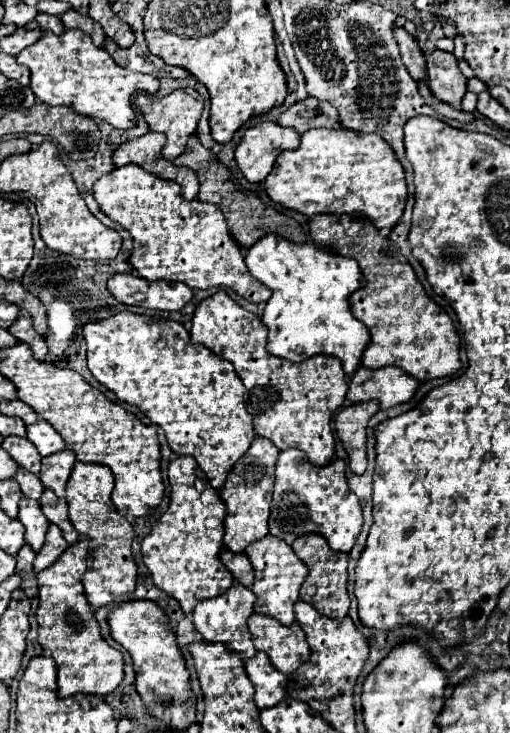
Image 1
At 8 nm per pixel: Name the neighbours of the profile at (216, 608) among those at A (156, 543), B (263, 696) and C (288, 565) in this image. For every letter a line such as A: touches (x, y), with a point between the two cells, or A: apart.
A: touches (212, 596)
B: touches (251, 656)
C: touches (255, 598)

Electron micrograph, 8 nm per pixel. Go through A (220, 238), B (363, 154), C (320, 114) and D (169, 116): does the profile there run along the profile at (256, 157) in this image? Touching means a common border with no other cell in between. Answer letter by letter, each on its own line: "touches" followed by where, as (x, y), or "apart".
A: apart
B: touches (280, 154)
C: touches (289, 126)
D: apart

